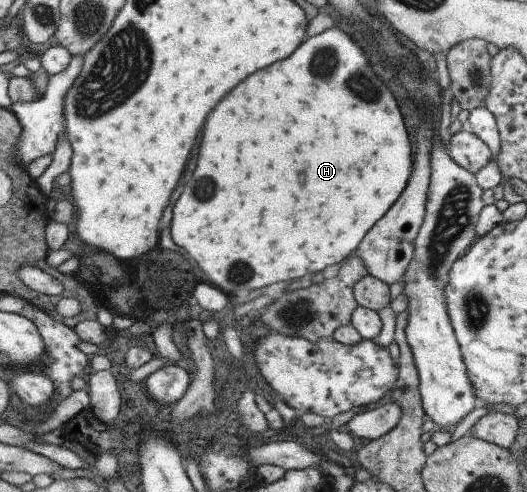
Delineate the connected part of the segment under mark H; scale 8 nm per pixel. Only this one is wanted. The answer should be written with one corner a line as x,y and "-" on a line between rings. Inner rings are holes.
332,27
307,39
290,59
278,61
278,63
274,63
274,67
258,71
258,75
254,75
252,79
246,79
246,83
236,87
210,113
210,119
206,121
204,139
200,145
198,167
196,167
190,183
186,185
182,197
176,203
170,234
176,245
186,249
194,257
201,271
209,280
208,283
222,290
228,297
243,295
246,294
246,291
254,291
254,289
264,289
264,287
270,287
272,283
296,281
308,273
320,273
326,267
340,263
348,253
357,249
368,232
396,204
398,197
406,188
412,167
408,135
392,95
368,69
366,57
356,47
356,43
340,29
-
240,161
242,163
246,161
246,165
248,165
246,169
250,169
250,175
258,175
258,185
244,183
244,175
238,171

